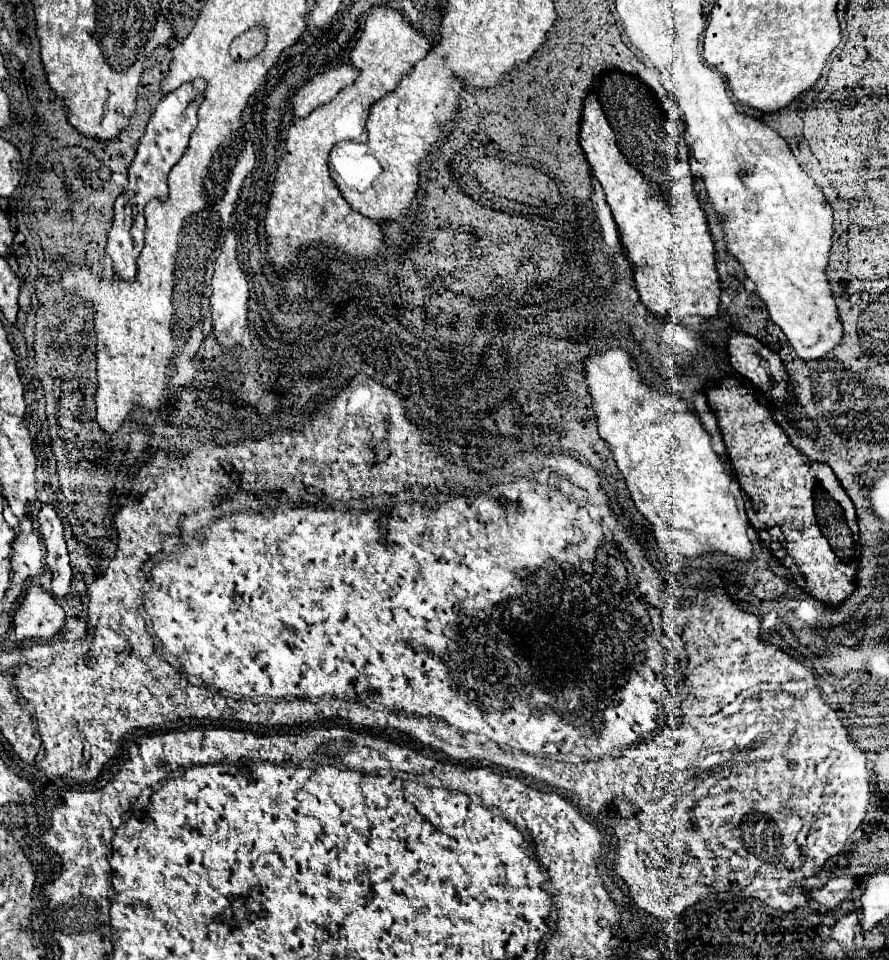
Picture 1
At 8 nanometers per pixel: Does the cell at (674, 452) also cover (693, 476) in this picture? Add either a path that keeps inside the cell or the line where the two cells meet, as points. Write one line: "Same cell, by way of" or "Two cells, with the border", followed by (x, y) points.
Same cell, by way of (684, 465)

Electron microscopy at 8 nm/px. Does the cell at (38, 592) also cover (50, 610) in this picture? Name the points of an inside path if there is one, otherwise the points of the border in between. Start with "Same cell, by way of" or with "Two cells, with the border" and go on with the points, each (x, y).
Same cell, by way of (42, 601)

